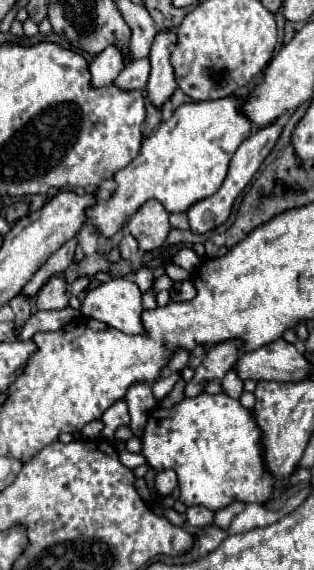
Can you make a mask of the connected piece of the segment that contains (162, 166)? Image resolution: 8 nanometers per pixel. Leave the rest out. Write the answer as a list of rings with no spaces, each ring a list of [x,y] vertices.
[[[230,94],[226,98],[208,100],[208,102],[190,102],[190,104],[182,104],[180,108],[176,108],[170,120],[162,122],[160,128],[152,136],[142,140],[138,158],[134,158],[134,162],[130,162],[126,168],[122,168],[116,174],[118,188],[116,188],[114,196],[106,204],[96,204],[88,210],[88,224],[94,224],[104,236],[110,238],[150,198],[156,198],[158,202],[162,202],[168,212],[186,212],[194,202],[214,194],[218,190],[218,186],[222,186],[222,182],[228,174],[228,166],[230,166],[230,160],[232,160],[236,148],[252,132],[252,122],[242,112],[246,102],[248,102],[248,96]]]

